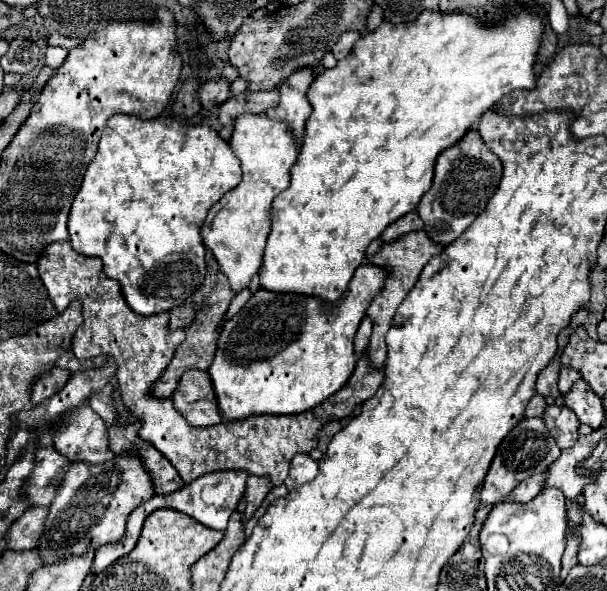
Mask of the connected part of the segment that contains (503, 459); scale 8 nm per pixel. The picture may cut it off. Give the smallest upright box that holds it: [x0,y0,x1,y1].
[480,418,560,506]

